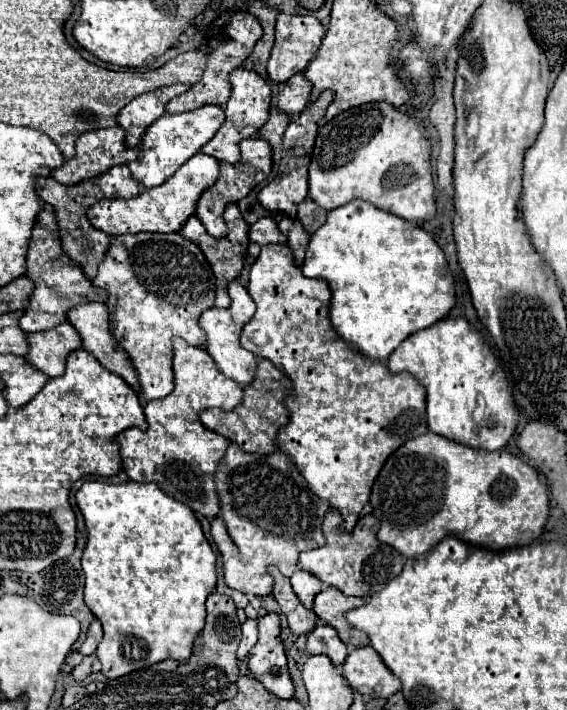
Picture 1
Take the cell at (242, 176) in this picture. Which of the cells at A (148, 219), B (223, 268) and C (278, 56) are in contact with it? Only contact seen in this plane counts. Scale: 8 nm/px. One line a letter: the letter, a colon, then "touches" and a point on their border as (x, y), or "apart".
A: touches (207, 188)
B: touches (223, 219)
C: apart

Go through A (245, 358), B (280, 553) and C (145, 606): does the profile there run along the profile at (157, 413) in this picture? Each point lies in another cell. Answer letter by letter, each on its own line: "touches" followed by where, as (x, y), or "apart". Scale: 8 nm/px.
A: touches (218, 369)
B: touches (215, 484)
C: touches (166, 494)

